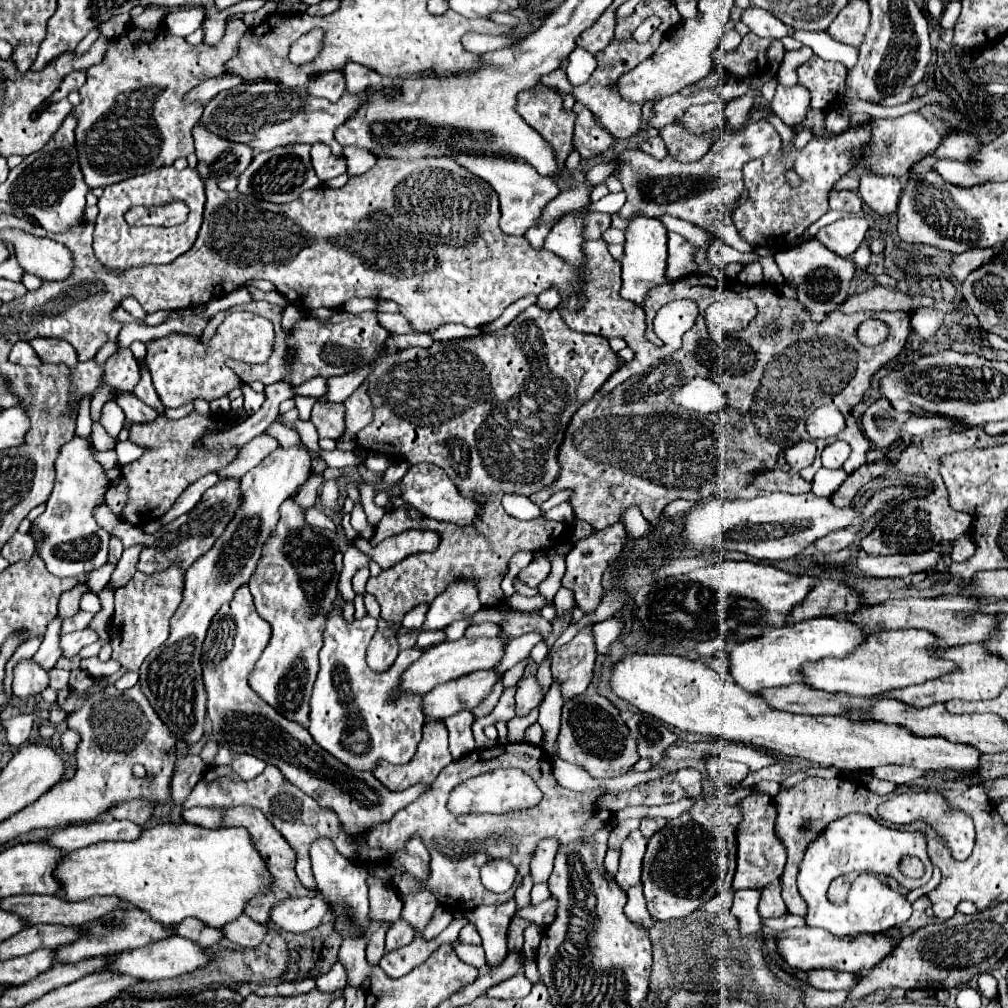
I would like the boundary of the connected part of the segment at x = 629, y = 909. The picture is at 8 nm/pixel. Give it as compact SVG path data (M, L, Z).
M629 887L629 889L627 889L627 897L629 897L629 901L627 901L627 905L625 905L625 915L627 915L631 921L643 925L645 929L651 929L653 919L651 919L649 911L647 911L645 897L643 897L641 887Z

